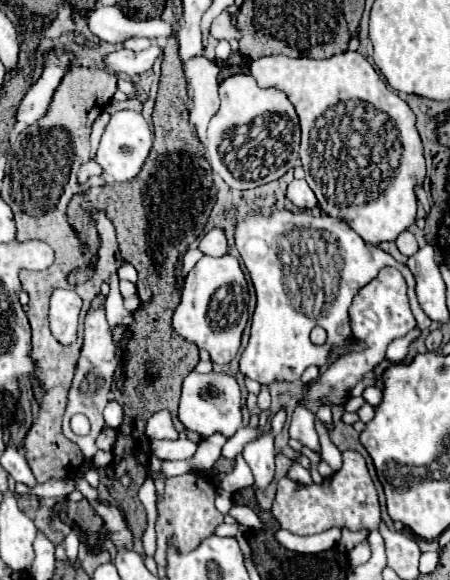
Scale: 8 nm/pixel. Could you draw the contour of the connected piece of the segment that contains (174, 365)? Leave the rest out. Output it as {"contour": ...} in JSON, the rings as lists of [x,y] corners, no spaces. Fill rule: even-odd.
{"contour":[[[165,38],[163,42],[163,60],[161,60],[161,80],[159,92],[153,108],[153,124],[155,124],[155,140],[143,170],[131,182],[107,182],[101,188],[91,188],[69,202],[67,214],[71,226],[79,232],[83,244],[89,244],[93,238],[93,220],[89,218],[93,210],[99,210],[111,218],[123,262],[129,262],[139,272],[137,292],[141,304],[135,312],[135,322],[131,326],[119,326],[117,334],[129,332],[125,346],[125,382],[119,392],[119,404],[123,406],[123,424],[117,430],[117,442],[113,446],[113,462],[111,468],[115,472],[115,482],[109,488],[111,498],[123,506],[127,518],[141,518],[141,530],[147,528],[147,514],[143,504],[137,498],[137,488],[147,478],[147,456],[151,454],[149,438],[145,434],[145,426],[149,420],[149,404],[153,400],[161,400],[165,408],[171,412],[173,426],[179,434],[187,434],[189,440],[199,442],[201,436],[189,432],[177,418],[177,402],[181,394],[183,378],[195,368],[199,362],[197,346],[183,340],[171,328],[171,314],[181,300],[181,280],[175,272],[179,270],[179,260],[187,252],[187,246],[195,242],[199,234],[203,234],[205,222],[209,218],[211,206],[215,202],[217,190],[213,184],[213,172],[207,164],[207,158],[197,156],[197,150],[205,150],[199,138],[195,138],[195,128],[189,122],[189,98],[187,98],[187,82],[181,68],[179,58],[179,42],[177,38]],[[125,472],[133,474],[133,490],[125,490],[119,484],[119,476]]]}

